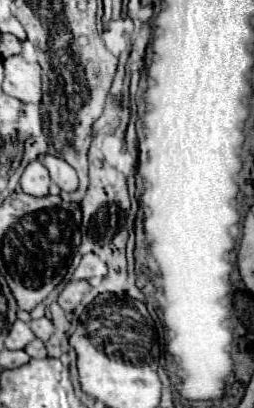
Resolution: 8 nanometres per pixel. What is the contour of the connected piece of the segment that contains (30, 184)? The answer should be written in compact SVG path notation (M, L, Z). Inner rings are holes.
M34 160L26 166L26 170L20 178L20 186L30 196L46 196L48 194L50 174L48 174L48 170L44 168L44 164L40 160Z

